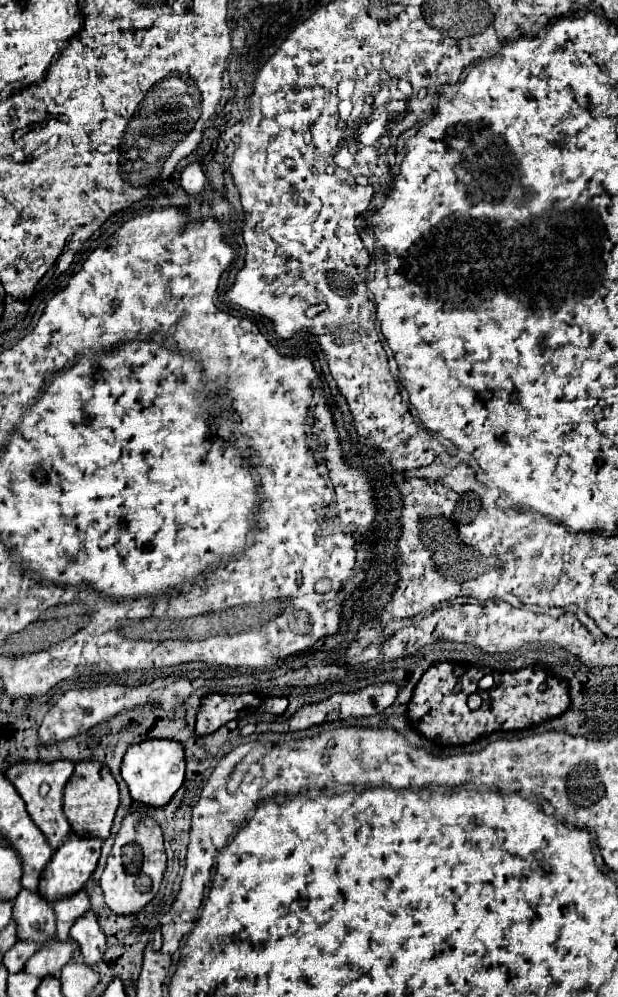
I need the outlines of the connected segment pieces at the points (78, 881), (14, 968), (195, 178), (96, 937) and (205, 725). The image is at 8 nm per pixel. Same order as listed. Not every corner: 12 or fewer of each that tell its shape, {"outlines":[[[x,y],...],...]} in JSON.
{"outlines":[[[71,834],[41,876],[55,902],[79,892],[97,868],[99,838]],[[17,942],[3,958],[9,974],[23,972],[39,946]],[[189,164],[181,172],[187,194],[199,194],[205,186],[201,164]],[[91,910],[75,922],[71,938],[83,962],[105,954],[105,934]],[[209,694],[195,732],[213,734],[255,706],[251,694]]]}

